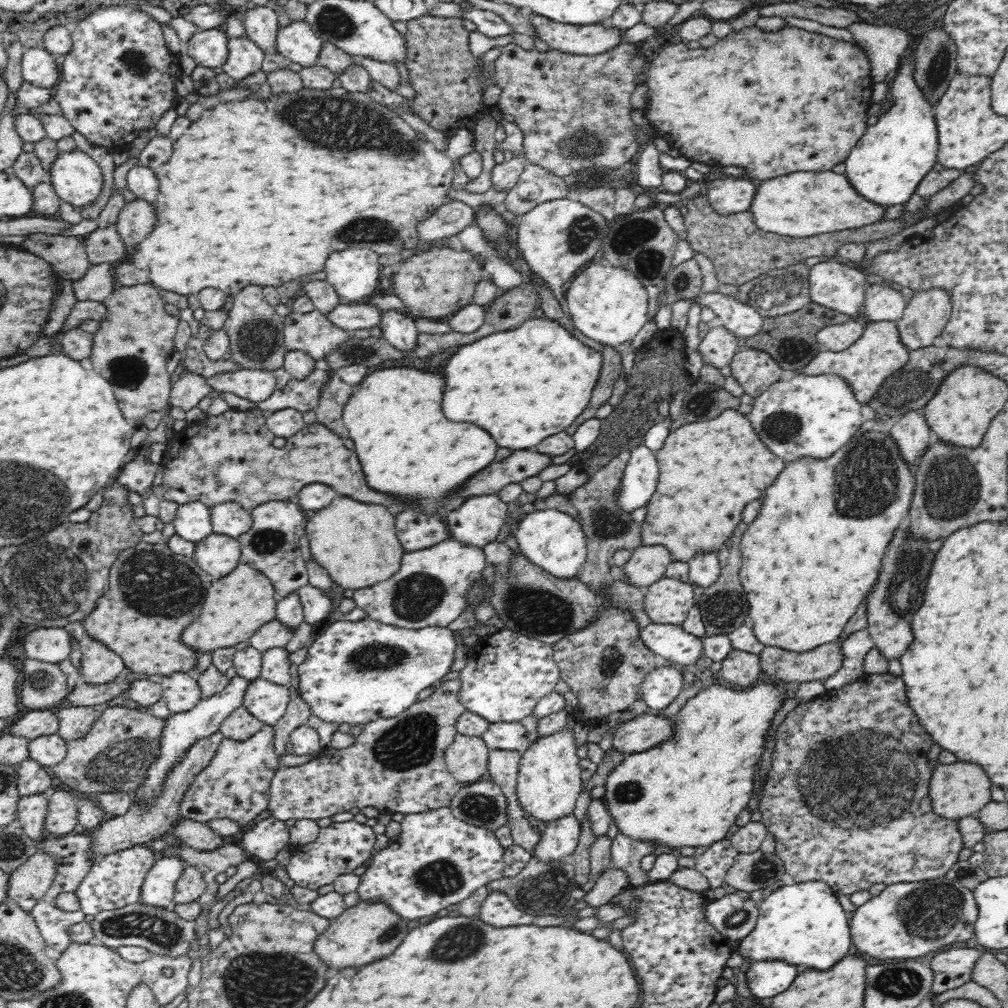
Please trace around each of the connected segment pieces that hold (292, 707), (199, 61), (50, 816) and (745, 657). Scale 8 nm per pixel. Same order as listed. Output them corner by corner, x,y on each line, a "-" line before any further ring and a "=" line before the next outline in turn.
298,689
294,690
284,716
273,727
275,731
275,751
279,757
286,750
286,744
288,744
289,736
292,735
292,732
296,728
305,725
311,715
310,710
308,710
308,704
298,695
=
221,28
201,30
190,38
187,54
194,58
197,65
209,69
218,68
227,61
229,40
=
68,791
48,793
47,814
44,820
45,834
49,836
67,835
78,824
78,800
=
732,649
721,662
721,678
742,689
753,687
763,678
758,655

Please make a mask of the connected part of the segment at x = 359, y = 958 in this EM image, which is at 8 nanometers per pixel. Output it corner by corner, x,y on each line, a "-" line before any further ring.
360,901
356,906
347,908
340,916
331,920
326,932
316,939
315,954
325,966
328,964
334,970
348,966
358,968
384,956
390,956
409,934
408,923
400,918
400,915
392,913
390,907
386,907
384,903

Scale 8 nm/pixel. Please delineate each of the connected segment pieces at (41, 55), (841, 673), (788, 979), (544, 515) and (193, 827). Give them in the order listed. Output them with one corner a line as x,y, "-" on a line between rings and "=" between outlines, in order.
43,48
25,50
22,57
22,76
33,85
55,88
60,80
56,56
=
867,630
851,634
841,646
842,664
840,664
840,668
832,676
822,680
825,690
831,691
840,688
864,675
863,658
874,647
874,641
=
756,962
750,964
744,974
753,998
765,999
785,992
799,972
784,962
=
541,507
520,518
513,533
520,554
524,555
532,566
540,567
540,570
549,572
558,580
574,580
580,576
578,572
587,559
587,540
580,525
568,514
=
181,817
174,825
172,834
178,840
196,850
214,850
226,845
224,837
216,833
208,823

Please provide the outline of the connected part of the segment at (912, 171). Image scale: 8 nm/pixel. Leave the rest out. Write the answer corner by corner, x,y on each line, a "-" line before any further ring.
907,57
900,63
889,88
894,106
867,128
845,160
845,174
856,192
884,210
896,204
905,205
910,200
920,181
937,163
939,150
933,107
924,99
912,77
913,61

